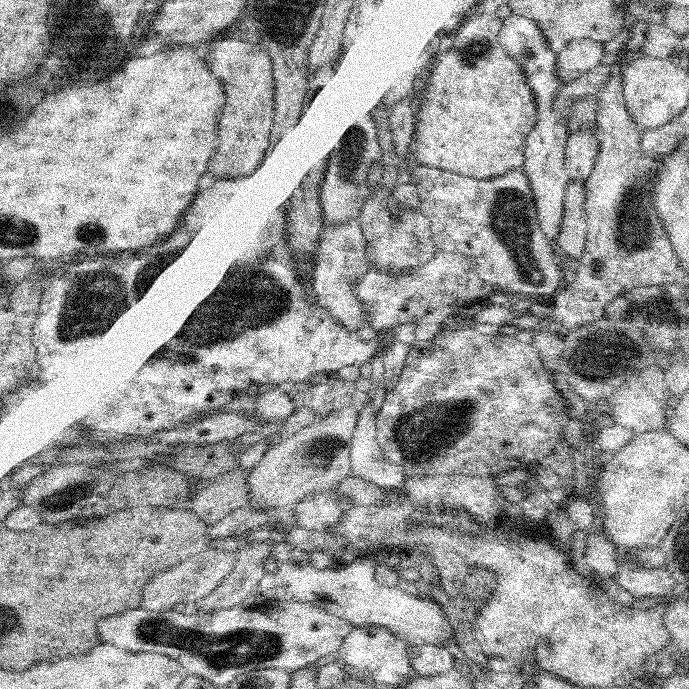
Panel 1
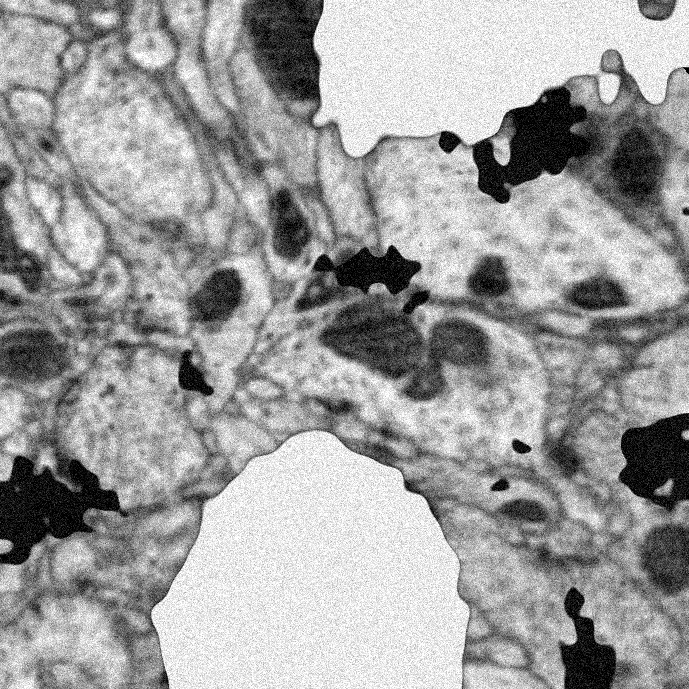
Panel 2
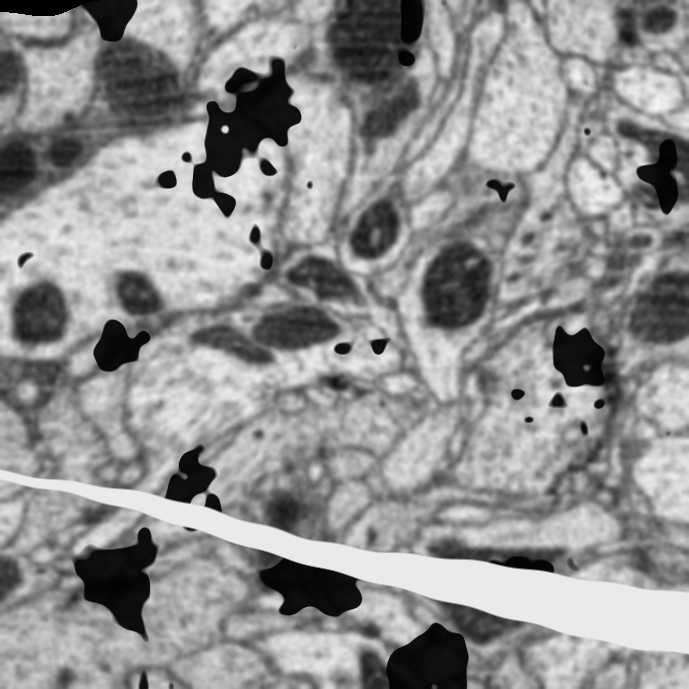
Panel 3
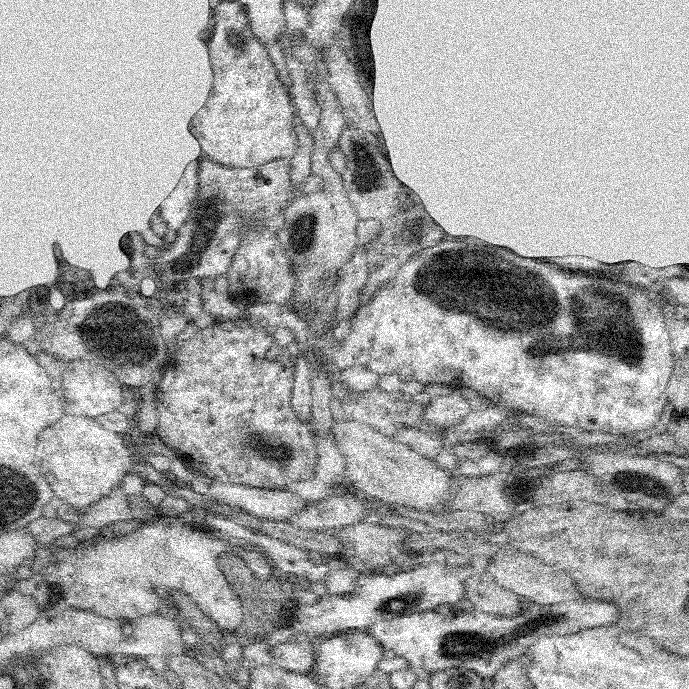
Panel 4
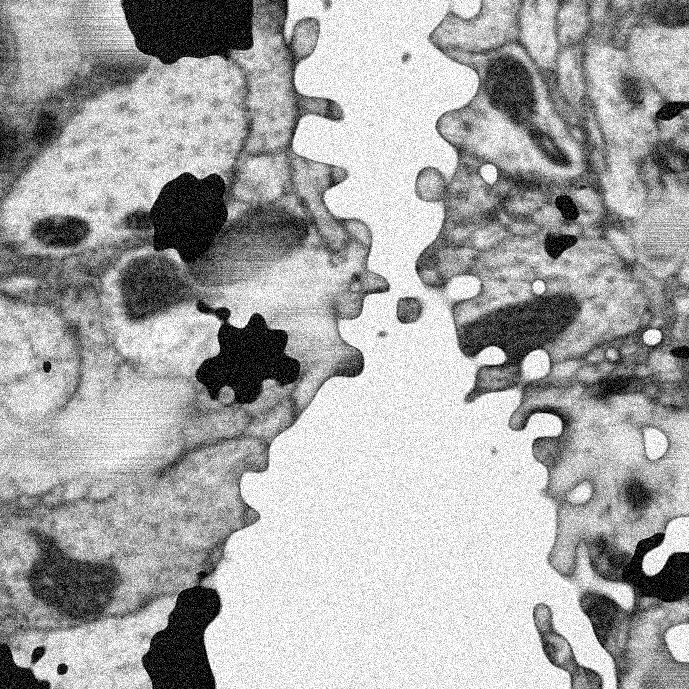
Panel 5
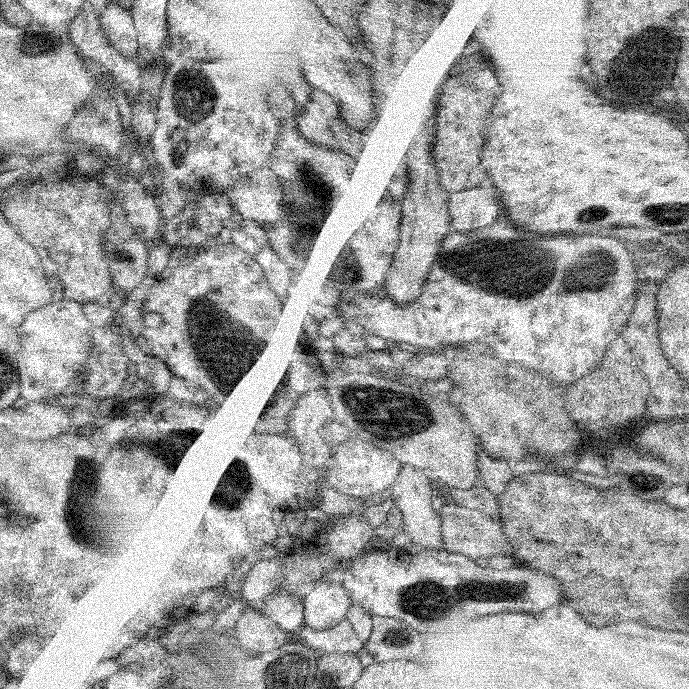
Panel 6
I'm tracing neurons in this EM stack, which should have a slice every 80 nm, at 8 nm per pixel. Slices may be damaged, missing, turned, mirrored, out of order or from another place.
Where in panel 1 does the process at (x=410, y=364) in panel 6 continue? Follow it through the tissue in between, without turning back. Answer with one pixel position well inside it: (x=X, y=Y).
(x=273, y=404)

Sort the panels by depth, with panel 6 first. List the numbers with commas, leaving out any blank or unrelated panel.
6, 5, 1, 4, 2, 3

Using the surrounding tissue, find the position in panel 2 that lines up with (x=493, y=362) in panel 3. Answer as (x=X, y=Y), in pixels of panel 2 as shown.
(x=173, y=369)

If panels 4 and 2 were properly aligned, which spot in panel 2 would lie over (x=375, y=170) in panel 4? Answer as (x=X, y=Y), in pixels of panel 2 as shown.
(x=292, y=218)

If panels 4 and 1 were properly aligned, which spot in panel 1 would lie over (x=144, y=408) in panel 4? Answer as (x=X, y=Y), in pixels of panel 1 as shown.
(x=582, y=418)

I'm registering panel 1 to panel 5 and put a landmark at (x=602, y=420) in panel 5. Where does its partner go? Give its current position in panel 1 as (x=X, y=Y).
(x=525, y=568)

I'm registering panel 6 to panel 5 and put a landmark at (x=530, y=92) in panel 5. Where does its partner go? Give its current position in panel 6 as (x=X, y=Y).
(x=173, y=103)

